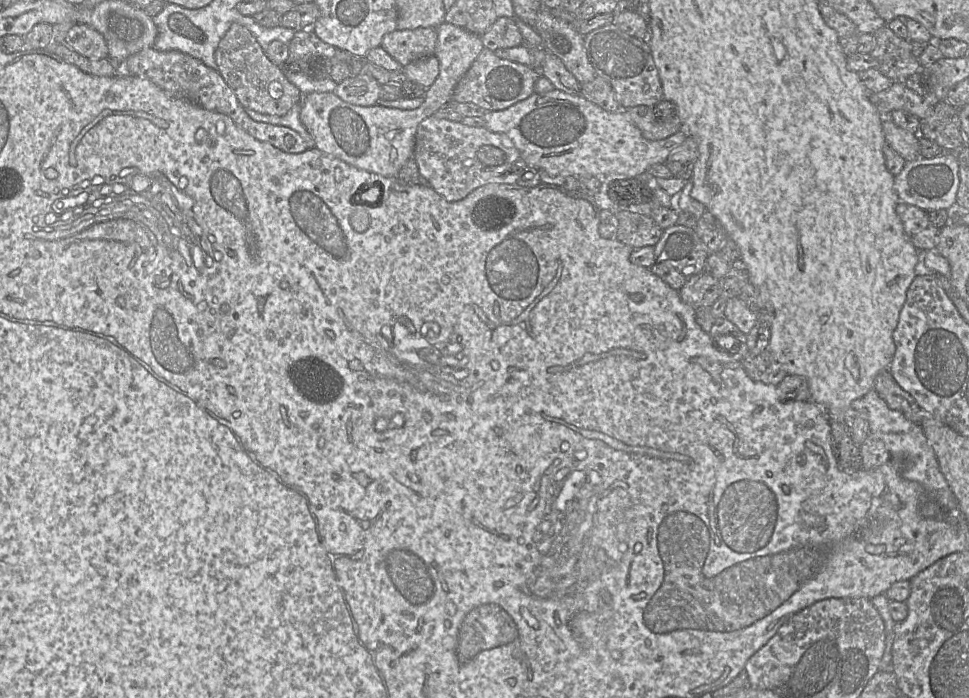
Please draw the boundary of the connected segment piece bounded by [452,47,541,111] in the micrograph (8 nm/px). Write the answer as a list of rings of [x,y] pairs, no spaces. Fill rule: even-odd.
[[[484,47],[457,84],[452,101],[473,103],[486,111],[504,110],[531,96],[534,93],[534,84],[540,76],[539,71],[523,64],[501,59],[493,51]]]

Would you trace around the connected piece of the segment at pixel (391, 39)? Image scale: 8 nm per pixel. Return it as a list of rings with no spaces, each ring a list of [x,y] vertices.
[[[437,28],[396,29],[383,36],[380,46],[404,67],[417,59],[433,56],[437,39]]]

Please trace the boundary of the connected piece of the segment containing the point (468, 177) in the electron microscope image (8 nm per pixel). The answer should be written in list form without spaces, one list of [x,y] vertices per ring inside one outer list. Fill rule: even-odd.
[[[433,115],[418,126],[414,159],[424,184],[430,185],[449,202],[461,200],[483,185],[516,184],[527,167],[520,152],[500,133],[484,126],[471,127]]]

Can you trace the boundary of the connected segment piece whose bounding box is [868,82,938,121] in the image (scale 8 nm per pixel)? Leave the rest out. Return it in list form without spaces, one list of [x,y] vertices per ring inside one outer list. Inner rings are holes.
[[[894,82],[884,91],[869,93],[868,97],[881,115],[882,121],[890,119],[894,110],[907,111],[921,120],[930,115],[938,102],[932,94],[919,95],[901,82]]]

